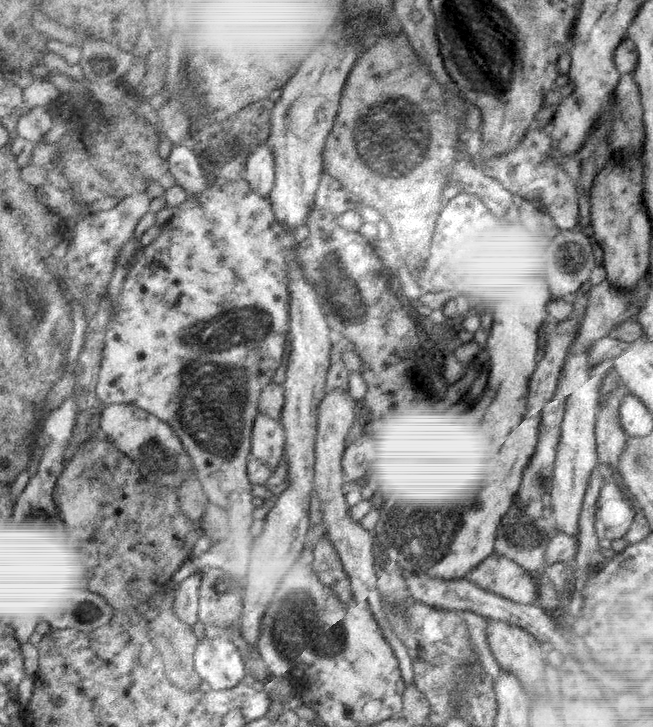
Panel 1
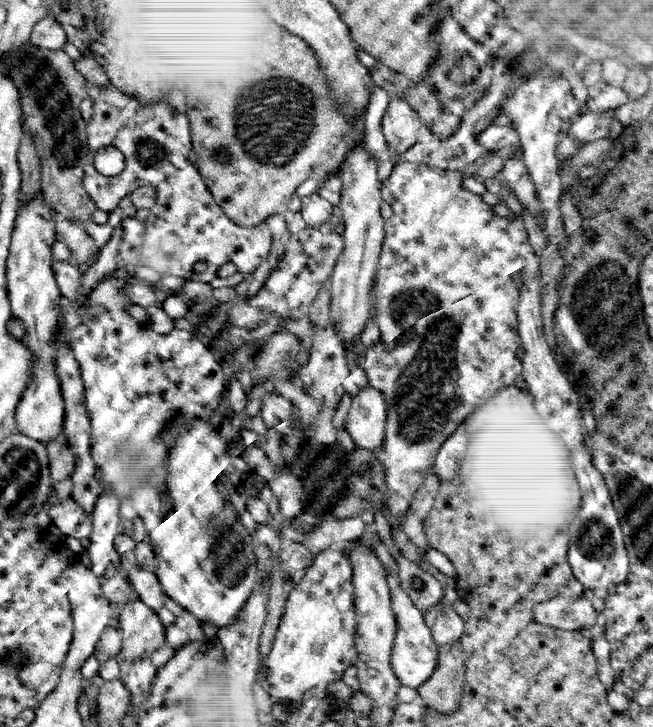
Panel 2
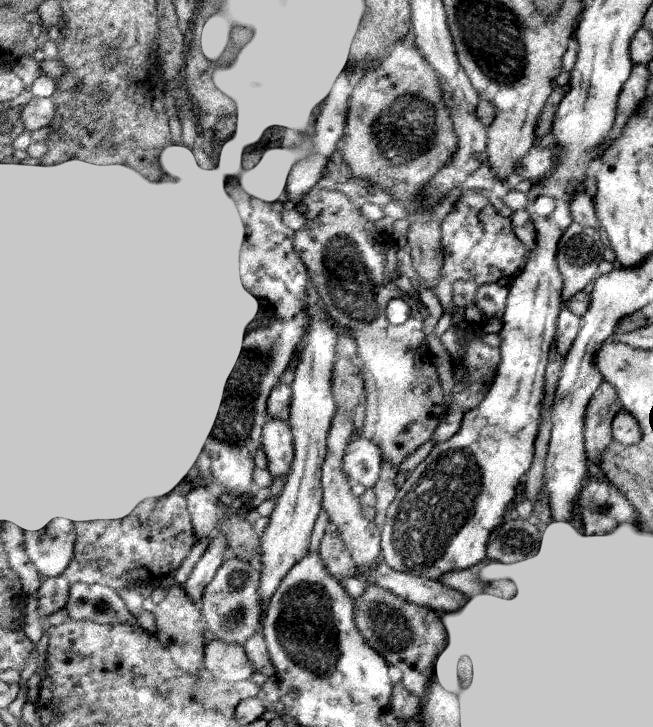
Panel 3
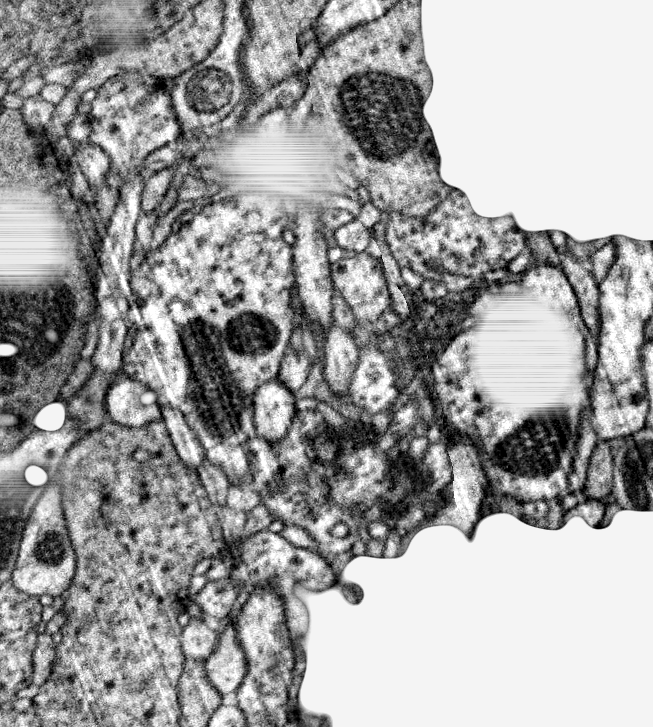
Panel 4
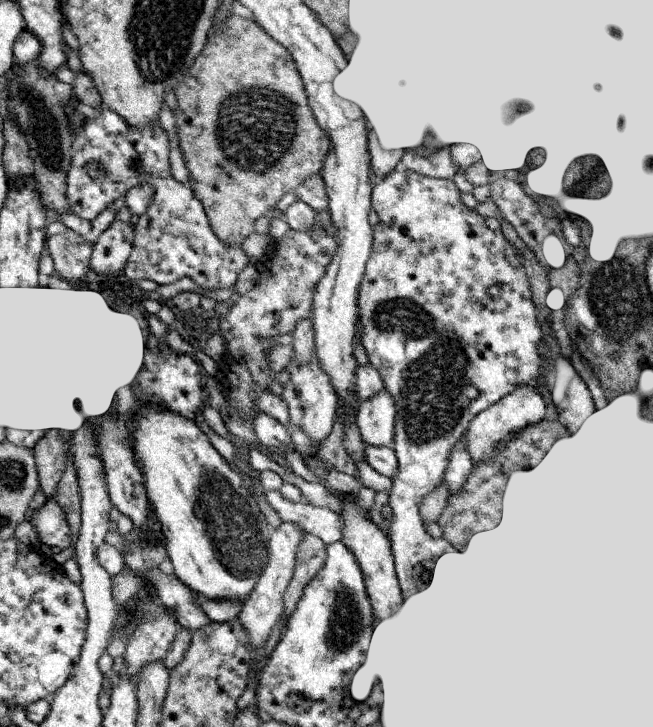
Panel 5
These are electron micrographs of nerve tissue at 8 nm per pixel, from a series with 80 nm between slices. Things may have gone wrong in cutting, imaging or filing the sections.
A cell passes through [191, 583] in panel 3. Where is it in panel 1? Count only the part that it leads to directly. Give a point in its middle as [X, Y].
[185, 597]

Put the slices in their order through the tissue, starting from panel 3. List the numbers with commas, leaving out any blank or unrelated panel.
3, 1, 5, 2, 4

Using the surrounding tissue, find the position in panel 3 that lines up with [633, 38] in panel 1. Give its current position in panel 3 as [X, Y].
[643, 30]

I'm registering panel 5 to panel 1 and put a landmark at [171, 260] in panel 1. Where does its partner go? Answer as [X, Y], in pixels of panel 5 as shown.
[471, 252]

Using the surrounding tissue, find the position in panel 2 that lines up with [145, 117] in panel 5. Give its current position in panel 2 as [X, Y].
[158, 108]

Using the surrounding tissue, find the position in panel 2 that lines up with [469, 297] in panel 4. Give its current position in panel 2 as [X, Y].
[191, 303]

